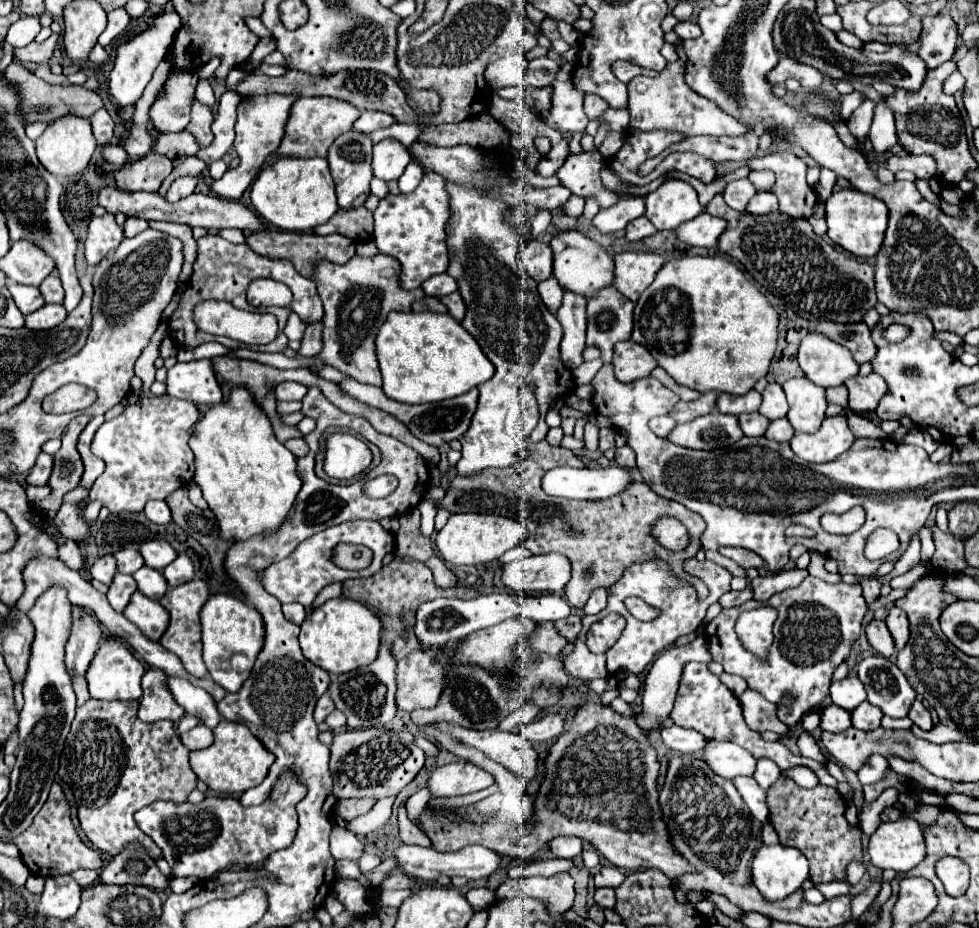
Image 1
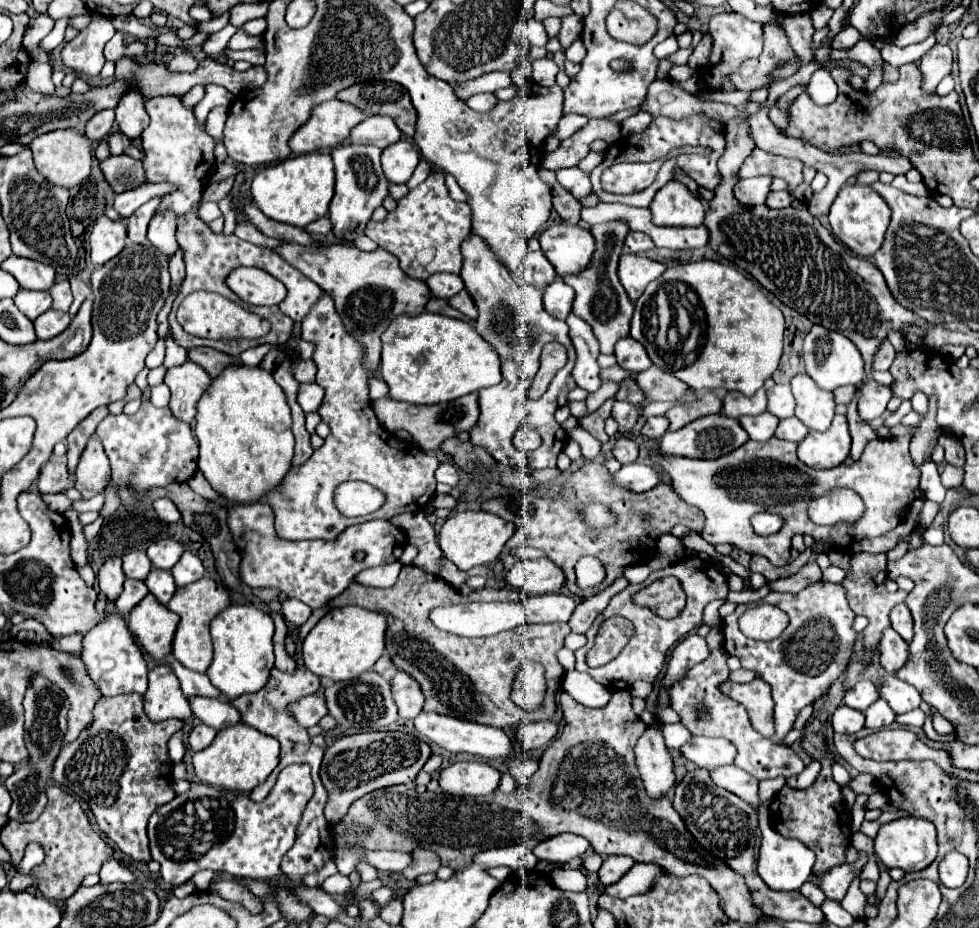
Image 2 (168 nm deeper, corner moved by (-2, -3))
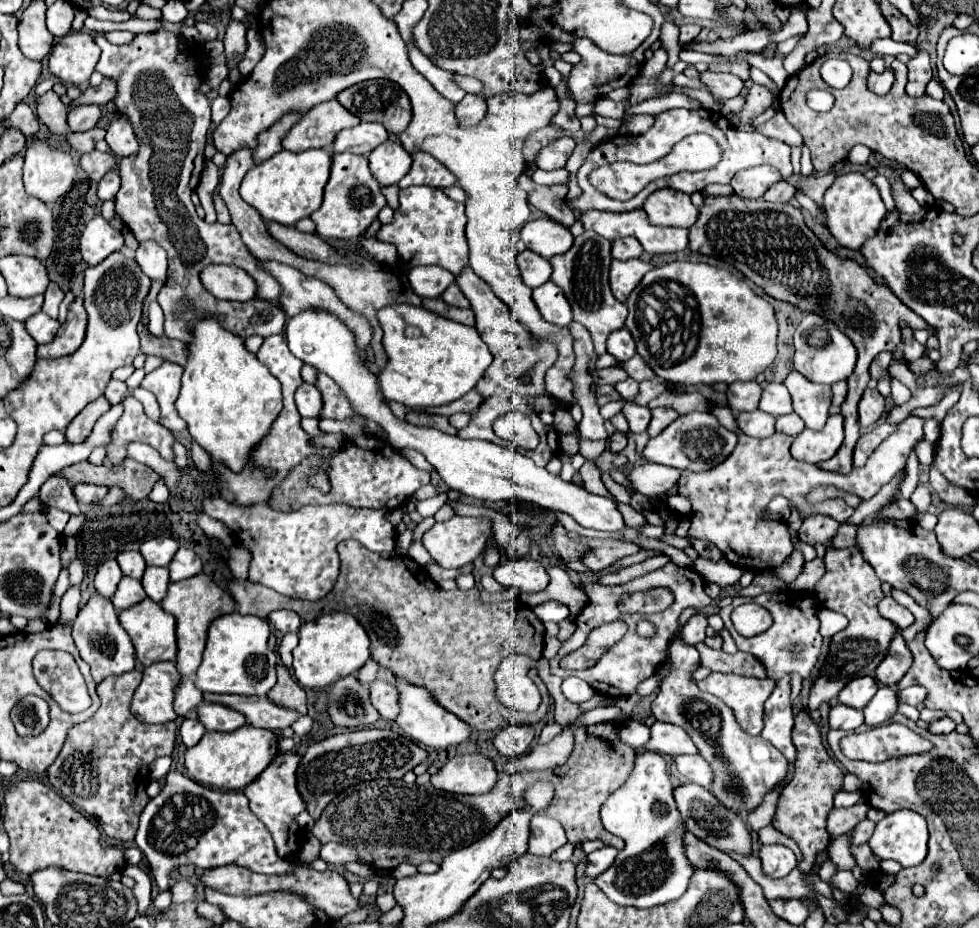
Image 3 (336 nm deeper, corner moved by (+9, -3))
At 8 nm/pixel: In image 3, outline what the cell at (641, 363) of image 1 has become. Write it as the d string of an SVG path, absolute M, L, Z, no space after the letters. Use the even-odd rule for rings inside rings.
M628 329L612 331L606 345L608 345L608 353L618 363L624 363L624 361L628 361L630 357L636 355L636 347L634 347L634 341L632 341L632 335L628 333Z

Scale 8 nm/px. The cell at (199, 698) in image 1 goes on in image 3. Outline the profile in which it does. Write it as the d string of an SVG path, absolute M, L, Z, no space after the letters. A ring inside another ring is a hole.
M202 703L198 709L198 719L208 731L234 731L246 723L242 713L228 709L218 703Z

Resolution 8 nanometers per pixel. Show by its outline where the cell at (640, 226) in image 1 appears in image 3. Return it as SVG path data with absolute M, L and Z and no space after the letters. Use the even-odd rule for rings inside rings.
M622 237L622 239L616 239L612 243L612 257L620 259L620 261L640 257L642 251L644 251L642 245L636 239L632 239L632 237Z

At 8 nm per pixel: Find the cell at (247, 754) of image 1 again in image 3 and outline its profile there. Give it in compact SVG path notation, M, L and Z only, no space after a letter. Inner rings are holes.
M184 719L184 723L180 725L180 737L182 743L190 747L186 751L186 763L184 763L188 769L188 777L200 785L210 785L224 791L238 791L244 789L248 783L252 783L268 767L278 749L272 731L258 729L252 725L242 725L240 729L228 733L218 733L218 731L206 731L198 719Z

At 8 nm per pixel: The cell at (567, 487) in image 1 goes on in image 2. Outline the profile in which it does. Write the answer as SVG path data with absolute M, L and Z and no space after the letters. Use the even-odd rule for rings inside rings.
M629 463L629 465L623 465L619 473L615 473L615 481L617 481L617 485L621 485L629 491L643 493L643 491L653 489L657 483L661 483L663 475L655 467L641 465L641 463Z

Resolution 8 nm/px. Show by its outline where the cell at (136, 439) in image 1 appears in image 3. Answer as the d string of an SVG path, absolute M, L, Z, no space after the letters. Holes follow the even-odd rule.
M128 395L122 405L124 413L112 429L112 443L106 447L106 459L112 465L118 465L118 461L124 461L126 457L126 445L140 441L152 445L166 461L174 461L174 435L158 421L152 421L136 397Z

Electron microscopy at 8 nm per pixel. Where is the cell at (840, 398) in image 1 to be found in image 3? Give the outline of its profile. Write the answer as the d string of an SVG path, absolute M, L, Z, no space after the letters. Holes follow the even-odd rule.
M838 381L836 385L832 385L832 405L840 407L844 397L846 397L846 381Z

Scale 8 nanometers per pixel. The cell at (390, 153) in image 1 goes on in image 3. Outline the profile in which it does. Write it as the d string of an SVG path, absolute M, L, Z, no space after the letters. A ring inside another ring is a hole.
M384 141L370 153L370 171L380 185L396 185L412 165L412 157L400 143Z

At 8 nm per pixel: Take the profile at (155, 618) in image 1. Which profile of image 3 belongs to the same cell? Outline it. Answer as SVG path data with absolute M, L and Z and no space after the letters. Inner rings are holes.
M146 597L138 605L120 611L118 619L120 619L120 625L124 627L124 631L130 635L134 649L136 649L136 657L144 667L158 663L158 661L174 661L174 657L176 657L174 617L168 615L158 603L154 603L152 599Z

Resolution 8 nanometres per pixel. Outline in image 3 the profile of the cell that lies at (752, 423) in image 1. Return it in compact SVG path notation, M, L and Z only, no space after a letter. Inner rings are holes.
M760 409L750 411L750 413L740 413L740 415L736 415L736 421L738 421L738 429L748 437L764 439L764 437L774 435L776 419Z

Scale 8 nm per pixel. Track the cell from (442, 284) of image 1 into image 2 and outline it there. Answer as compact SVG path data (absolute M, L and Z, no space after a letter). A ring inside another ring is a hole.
M435 273L425 283L429 285L433 297L439 297L439 299L449 299L465 287L463 279L455 273Z

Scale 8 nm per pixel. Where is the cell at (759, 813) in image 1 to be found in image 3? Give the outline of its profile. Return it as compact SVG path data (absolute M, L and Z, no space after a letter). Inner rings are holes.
M682 755L682 757L674 757L680 773L692 781L698 783L702 787L710 787L712 785L712 767L708 765L708 761L704 761L704 757L700 755Z

